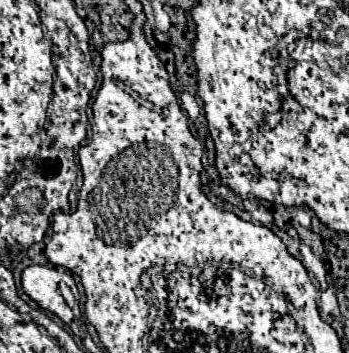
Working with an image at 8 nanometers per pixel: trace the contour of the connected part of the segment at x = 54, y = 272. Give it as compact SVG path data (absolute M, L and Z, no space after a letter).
M30 265L22 273L26 295L42 309L58 315L72 327L72 315L82 315L78 305L78 287L70 273L48 265Z

